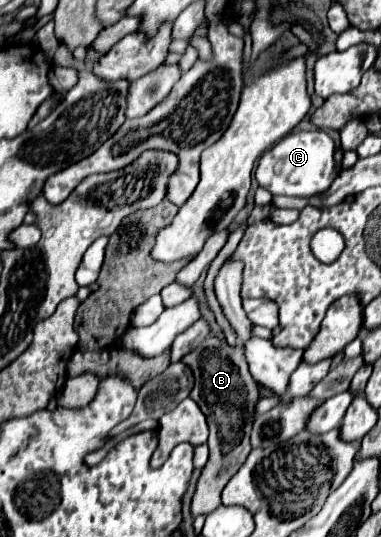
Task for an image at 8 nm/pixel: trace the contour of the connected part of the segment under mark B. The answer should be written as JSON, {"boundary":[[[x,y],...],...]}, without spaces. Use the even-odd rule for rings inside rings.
{"boundary":[[[216,337],[202,341],[200,347],[196,347],[192,353],[182,357],[182,363],[186,363],[194,373],[196,383],[190,397],[204,411],[210,427],[210,437],[208,437],[210,459],[202,469],[202,475],[196,483],[196,491],[190,503],[192,517],[198,517],[212,513],[220,505],[220,493],[224,485],[240,469],[240,465],[246,461],[252,449],[250,429],[254,423],[258,389],[256,389],[256,381],[248,371],[248,363],[244,359],[244,347],[230,347],[226,341],[218,341]]]}

